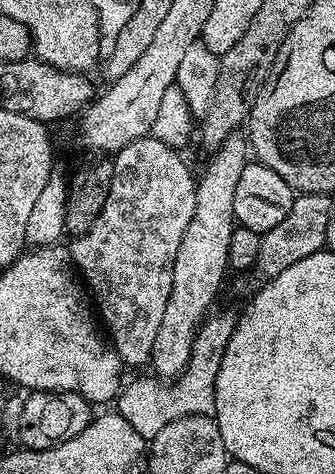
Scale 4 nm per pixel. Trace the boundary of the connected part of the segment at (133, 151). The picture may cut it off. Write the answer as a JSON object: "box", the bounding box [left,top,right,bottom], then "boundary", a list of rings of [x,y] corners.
{"box":[72,135,198,367],"boundary":[[[153,135],[132,141],[127,147],[118,150],[112,159],[111,188],[107,204],[103,204],[103,212],[99,212],[95,224],[91,224],[86,234],[78,234],[72,239],[73,265],[95,303],[96,313],[107,331],[108,341],[126,367],[145,366],[150,361],[155,334],[162,323],[168,297],[171,296],[176,253],[195,214],[198,179],[178,154],[174,147]]]}

